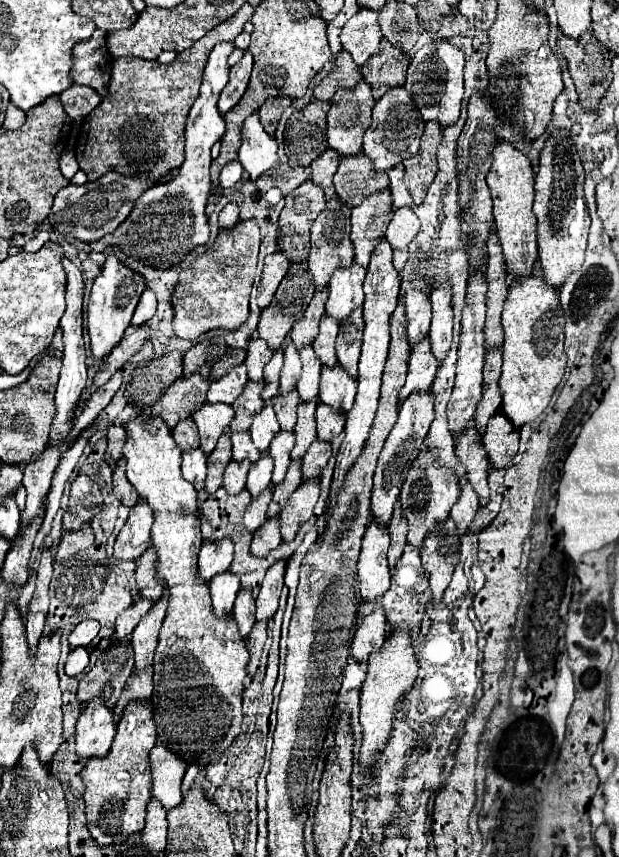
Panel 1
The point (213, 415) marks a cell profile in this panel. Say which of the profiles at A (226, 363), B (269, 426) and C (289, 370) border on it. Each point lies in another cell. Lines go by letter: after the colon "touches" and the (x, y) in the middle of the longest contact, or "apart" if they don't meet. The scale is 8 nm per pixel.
A: apart
B: apart
C: apart

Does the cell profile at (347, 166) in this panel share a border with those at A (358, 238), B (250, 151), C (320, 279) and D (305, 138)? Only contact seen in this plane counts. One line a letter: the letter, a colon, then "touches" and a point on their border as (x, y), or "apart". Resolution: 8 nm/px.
A: touches (368, 196)
B: apart
C: touches (343, 202)
D: apart

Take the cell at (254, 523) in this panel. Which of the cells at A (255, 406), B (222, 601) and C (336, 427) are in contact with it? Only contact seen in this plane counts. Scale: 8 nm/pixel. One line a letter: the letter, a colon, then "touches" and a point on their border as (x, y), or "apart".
A: apart
B: apart
C: apart

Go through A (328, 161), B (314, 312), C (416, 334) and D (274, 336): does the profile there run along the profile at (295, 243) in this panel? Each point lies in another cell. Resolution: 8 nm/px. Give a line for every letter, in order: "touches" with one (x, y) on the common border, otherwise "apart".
A: touches (320, 188)
B: apart
C: apart
D: touches (298, 261)

